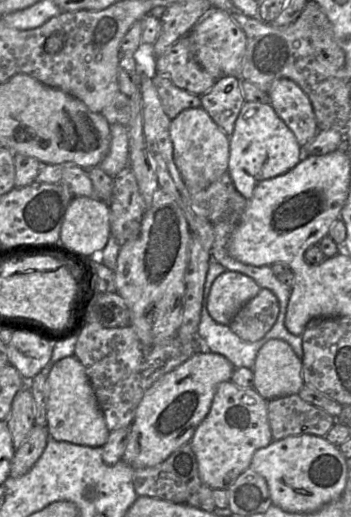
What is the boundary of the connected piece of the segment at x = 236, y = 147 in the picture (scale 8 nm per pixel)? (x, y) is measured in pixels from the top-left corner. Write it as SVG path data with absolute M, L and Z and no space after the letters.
M244 102L229 136L228 174L245 200L251 199L260 181L286 173L302 157L302 147L270 103Z

